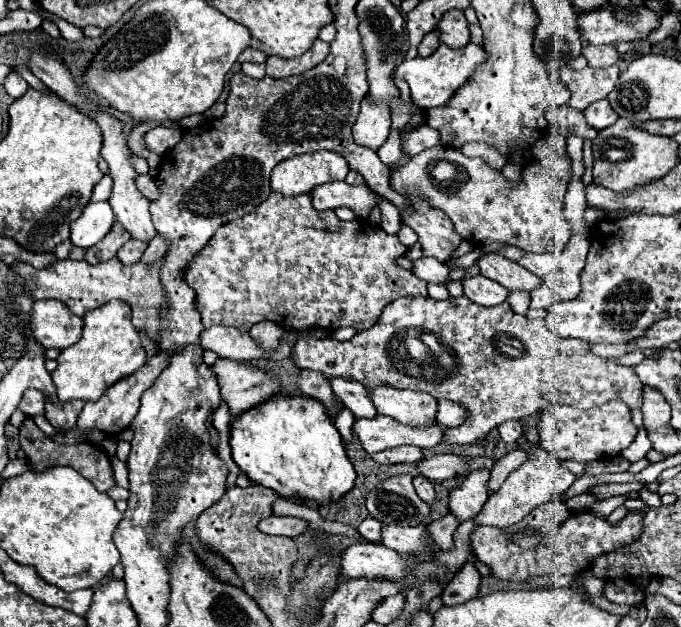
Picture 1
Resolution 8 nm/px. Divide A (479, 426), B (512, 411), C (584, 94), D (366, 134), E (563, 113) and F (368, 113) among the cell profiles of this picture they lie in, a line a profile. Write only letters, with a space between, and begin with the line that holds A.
A B
C
D F
E

